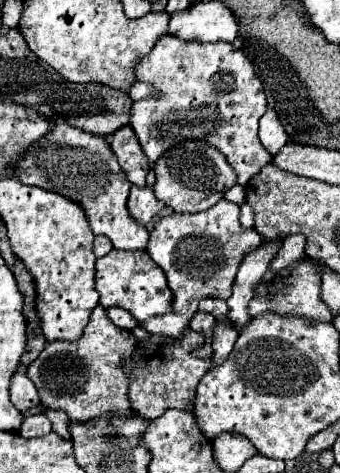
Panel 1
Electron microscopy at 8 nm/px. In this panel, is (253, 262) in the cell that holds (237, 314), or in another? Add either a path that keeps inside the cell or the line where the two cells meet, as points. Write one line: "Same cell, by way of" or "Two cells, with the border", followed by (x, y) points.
Same cell, by way of (238, 305)

